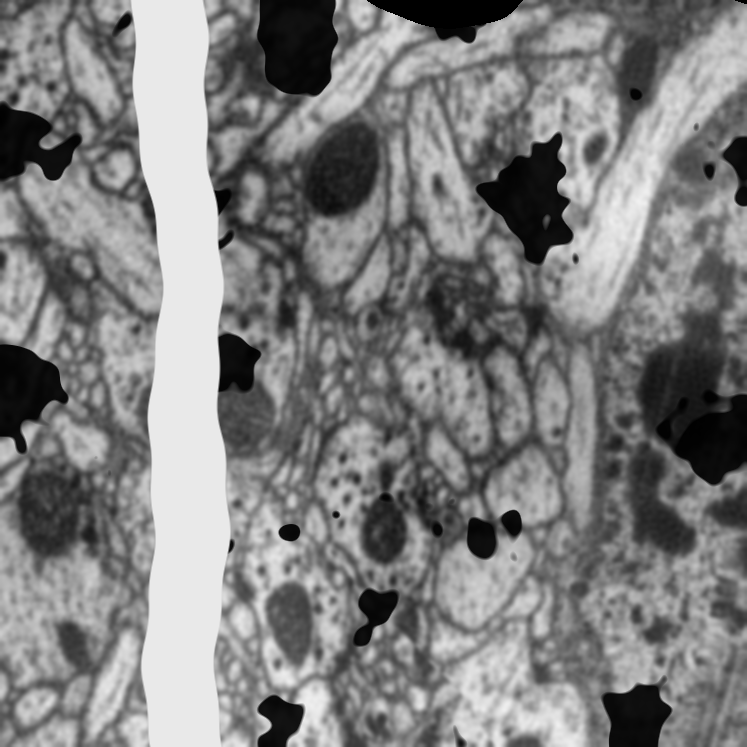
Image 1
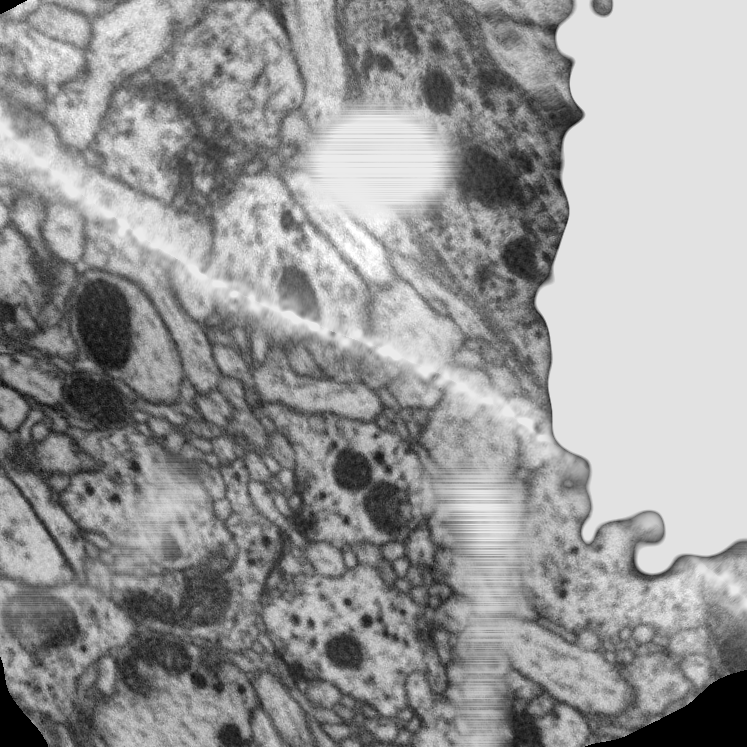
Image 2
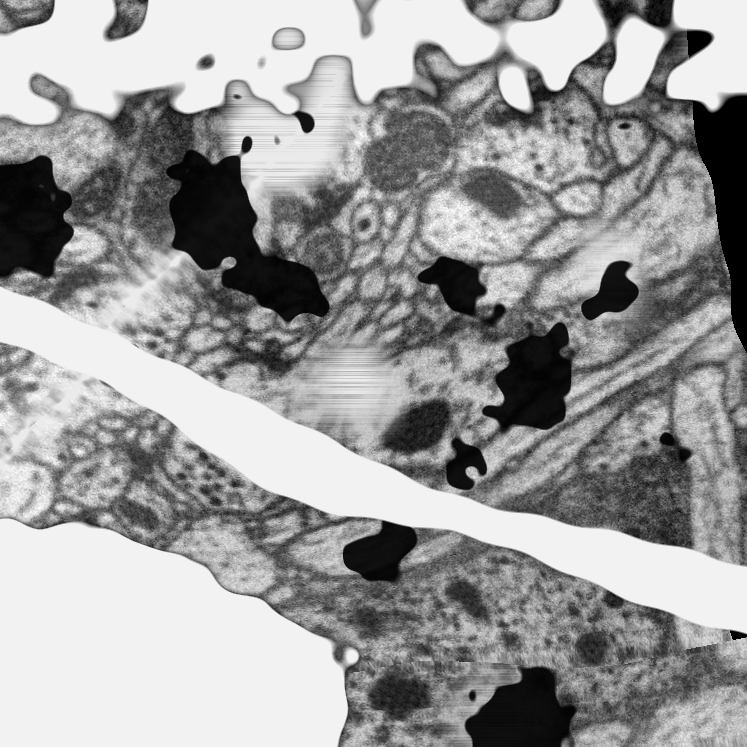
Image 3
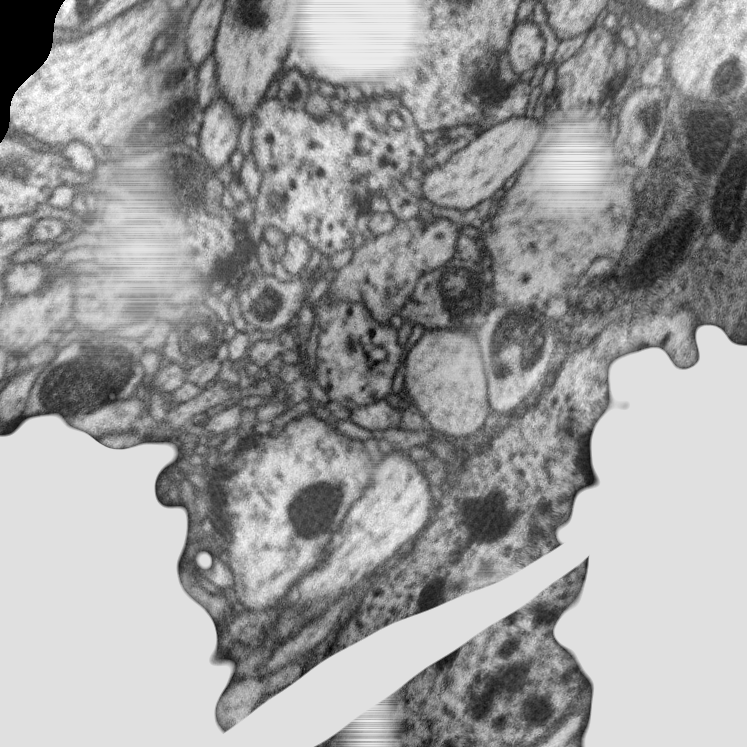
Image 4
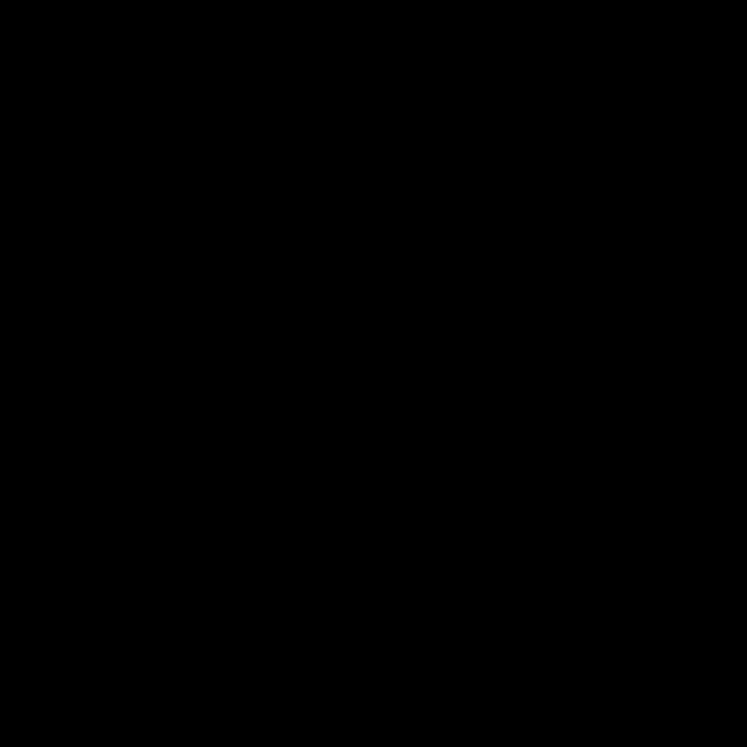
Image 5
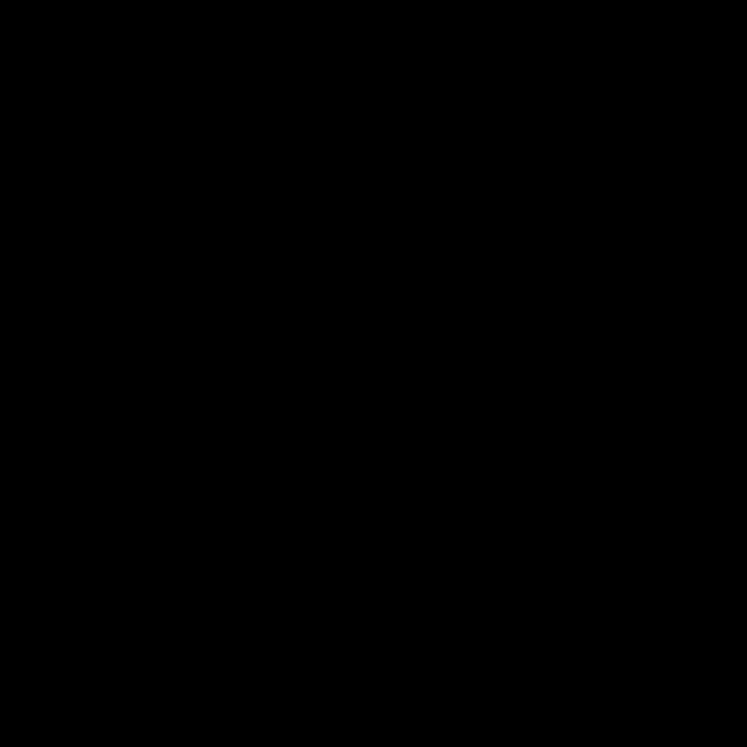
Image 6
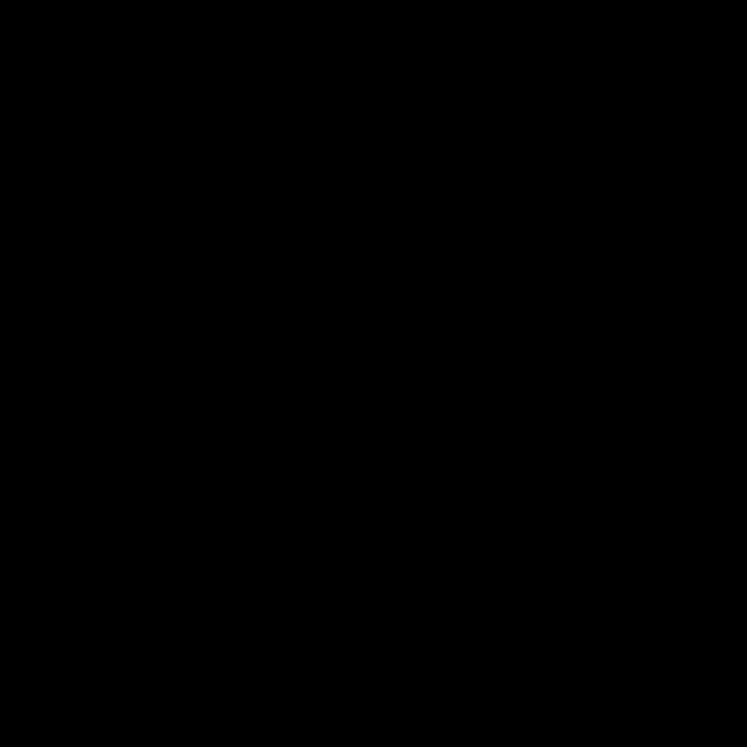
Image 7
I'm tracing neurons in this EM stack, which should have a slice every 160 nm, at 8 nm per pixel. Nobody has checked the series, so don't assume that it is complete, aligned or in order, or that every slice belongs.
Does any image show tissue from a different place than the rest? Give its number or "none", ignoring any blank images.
none

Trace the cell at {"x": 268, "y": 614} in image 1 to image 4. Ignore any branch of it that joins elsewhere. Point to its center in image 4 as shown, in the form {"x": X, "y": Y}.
{"x": 313, "y": 174}

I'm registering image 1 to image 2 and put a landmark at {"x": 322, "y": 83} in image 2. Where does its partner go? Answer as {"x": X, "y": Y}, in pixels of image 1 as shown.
{"x": 613, "y": 219}

